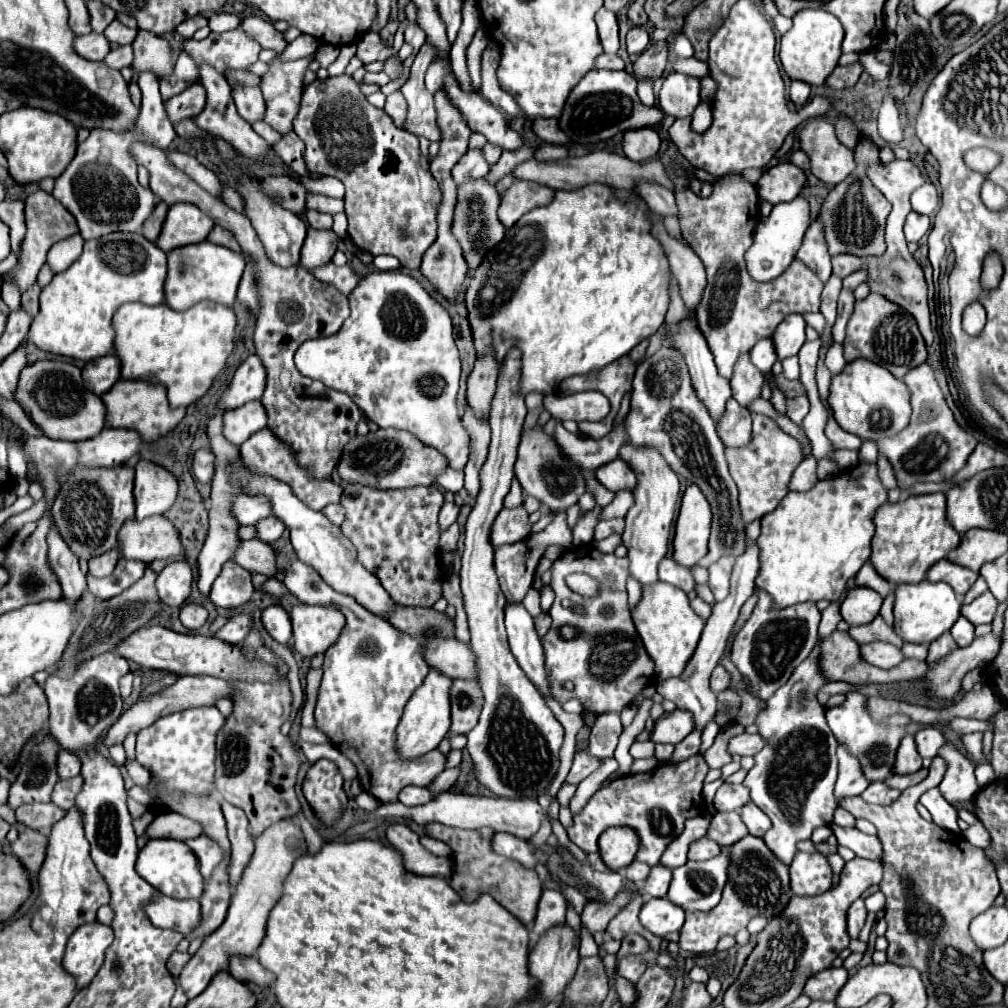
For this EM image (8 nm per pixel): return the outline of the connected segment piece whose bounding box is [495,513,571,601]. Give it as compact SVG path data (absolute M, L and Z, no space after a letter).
M559 513L555 521L549 523L543 531L533 533L511 545L499 545L495 549L495 571L499 577L499 585L509 601L521 601L525 597L527 589L533 585L533 575L539 565L539 559L543 557L545 549L553 543L565 543L565 547L571 545L571 529L567 527L567 513Z

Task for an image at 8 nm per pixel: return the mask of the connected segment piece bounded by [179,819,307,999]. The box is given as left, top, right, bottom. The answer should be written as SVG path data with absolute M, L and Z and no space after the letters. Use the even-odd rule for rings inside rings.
M295 819L277 821L255 839L255 853L251 861L247 863L235 887L235 893L231 897L231 905L229 905L223 925L217 931L213 931L209 937L205 937L199 951L189 959L189 963L183 967L179 975L179 983L189 999L197 997L209 985L213 975L229 969L231 955L251 957L257 951L257 947L261 945L265 937L265 925L267 925L269 911L273 909L277 899L283 895L283 881L287 873L291 871L293 861L301 857L305 851L307 851L307 843Z

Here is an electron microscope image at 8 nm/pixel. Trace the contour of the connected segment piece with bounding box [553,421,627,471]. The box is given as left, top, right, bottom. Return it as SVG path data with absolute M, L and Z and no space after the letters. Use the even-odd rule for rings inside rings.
M623 421L613 427L613 431L601 439L583 437L583 433L569 433L561 423L557 425L553 437L565 451L565 455L575 461L583 470L594 471L603 463L609 463L619 457L619 447L625 443L627 433Z

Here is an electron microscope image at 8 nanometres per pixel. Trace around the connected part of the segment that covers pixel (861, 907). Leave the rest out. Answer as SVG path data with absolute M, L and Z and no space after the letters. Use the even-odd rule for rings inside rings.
M857 899L857 901L851 905L849 915L847 915L847 923L849 923L849 937L851 937L851 939L859 937L859 931L861 931L863 925L865 925L865 917L867 917L865 903L863 903L863 899Z

